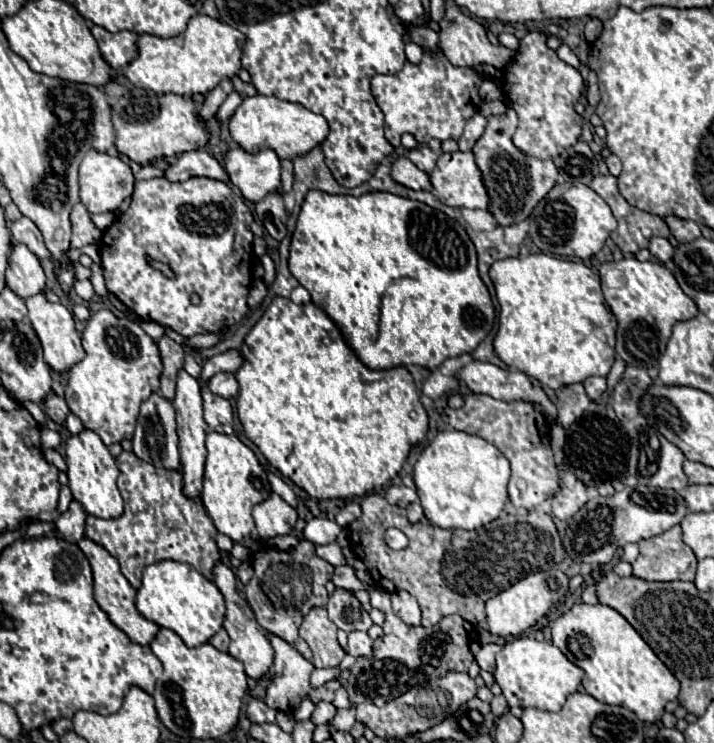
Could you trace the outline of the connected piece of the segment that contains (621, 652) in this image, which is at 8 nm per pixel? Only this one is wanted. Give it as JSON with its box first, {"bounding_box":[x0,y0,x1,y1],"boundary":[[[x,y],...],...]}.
{"bounding_box":[551,602,679,724],"boundary":[[[577,602],[573,604],[573,608],[565,614],[561,614],[553,624],[551,624],[551,632],[553,632],[553,644],[575,664],[579,666],[585,676],[583,676],[583,688],[587,690],[587,694],[591,694],[595,700],[603,702],[603,704],[617,704],[623,706],[631,712],[637,714],[637,718],[641,722],[647,724],[655,724],[661,720],[661,716],[665,714],[665,706],[667,702],[677,700],[679,696],[679,680],[669,672],[669,668],[655,656],[655,652],[649,648],[649,644],[635,632],[635,628],[613,608],[603,606],[603,604],[585,604],[585,602]]]}

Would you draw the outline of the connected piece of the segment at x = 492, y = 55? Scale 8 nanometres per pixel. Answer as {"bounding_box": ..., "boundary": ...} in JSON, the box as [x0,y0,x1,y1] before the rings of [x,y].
{"bounding_box":[439,2,513,68],"boundary":[[[447,2],[445,16],[439,22],[439,26],[441,26],[439,48],[441,48],[441,52],[445,54],[445,58],[453,66],[473,68],[473,66],[479,66],[479,64],[495,64],[495,68],[503,68],[511,60],[511,56],[513,56],[513,50],[509,50],[505,46],[493,46],[487,40],[487,30],[479,22],[475,22],[473,18],[465,16],[463,12],[459,12],[459,8],[453,2]]]}

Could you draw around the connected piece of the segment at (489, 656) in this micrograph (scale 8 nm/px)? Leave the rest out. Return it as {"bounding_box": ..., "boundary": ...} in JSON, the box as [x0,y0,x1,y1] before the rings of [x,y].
{"bounding_box":[475,644,501,672],"boundary":[[[485,644],[481,646],[481,650],[475,654],[475,660],[479,664],[481,670],[487,670],[487,672],[495,672],[495,654],[501,650],[499,644]]]}

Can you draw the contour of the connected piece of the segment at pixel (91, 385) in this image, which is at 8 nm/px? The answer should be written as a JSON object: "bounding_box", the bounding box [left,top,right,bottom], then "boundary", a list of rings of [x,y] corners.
{"bounding_box":[65,310,163,446],"boundary":[[[111,310],[95,312],[83,330],[87,356],[69,370],[65,400],[69,410],[81,418],[83,426],[95,432],[105,446],[131,440],[139,418],[139,406],[161,386],[163,364],[157,344],[137,322],[117,318]]]}

